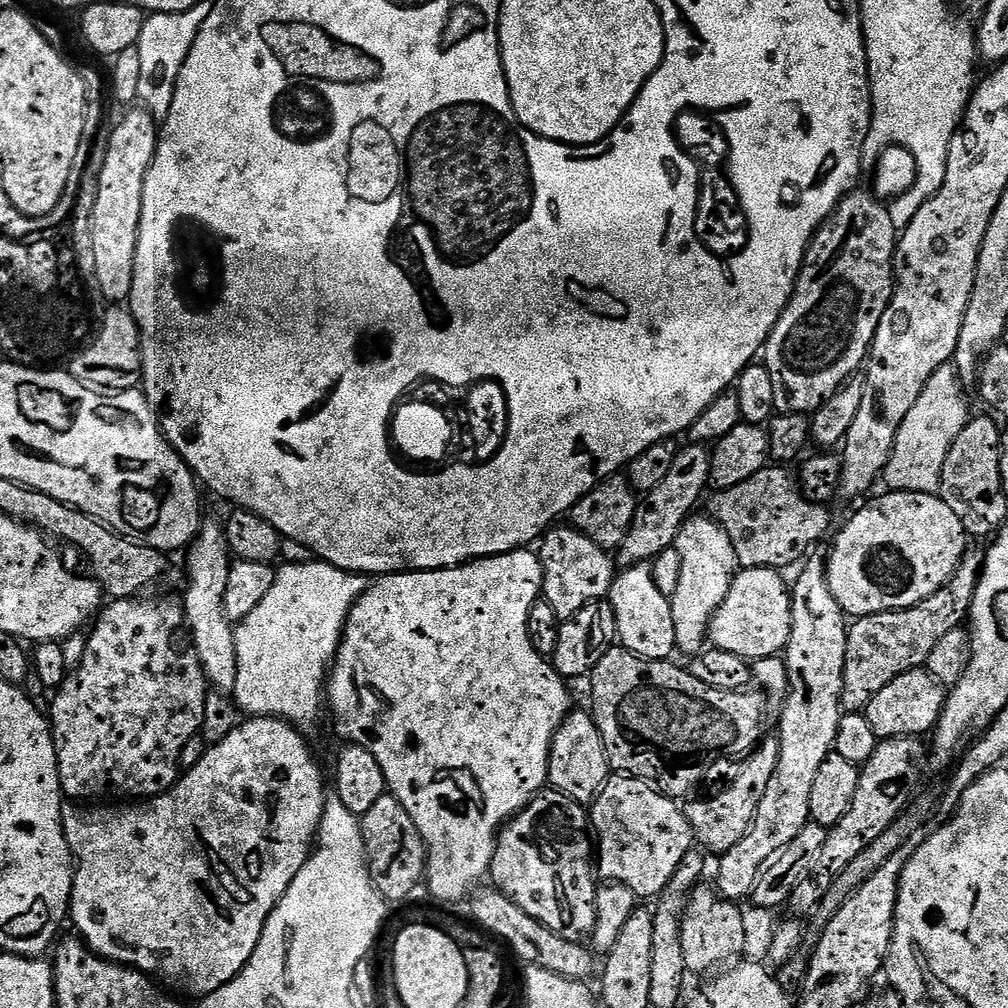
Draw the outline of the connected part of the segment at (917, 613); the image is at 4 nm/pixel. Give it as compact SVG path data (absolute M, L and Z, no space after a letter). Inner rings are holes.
M975 550L964 553L962 562L956 567L956 572L941 586L930 598L918 602L909 608L895 608L892 612L879 612L862 616L851 621L848 630L848 641L846 642L846 666L844 667L844 689L840 695L842 708L845 713L860 712L868 707L870 698L886 686L886 682L894 682L898 674L902 674L911 668L922 668L927 665L934 645L940 641L950 630L961 627L968 619L968 610L972 605L974 590L980 581L980 569L982 567L982 556Z

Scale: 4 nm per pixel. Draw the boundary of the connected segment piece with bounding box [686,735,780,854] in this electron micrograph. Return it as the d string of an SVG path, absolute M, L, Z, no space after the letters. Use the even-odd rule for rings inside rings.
M765 735L743 761L745 764L741 766L740 773L733 778L732 785L725 792L720 792L709 800L696 800L692 805L687 805L686 817L695 843L701 849L709 853L712 851L716 852L715 854L723 854L730 850L730 846L738 846L738 838L746 834L758 810L758 802L762 802L762 794L766 794L766 786L774 774L774 766L778 766L779 753L779 739L775 735Z

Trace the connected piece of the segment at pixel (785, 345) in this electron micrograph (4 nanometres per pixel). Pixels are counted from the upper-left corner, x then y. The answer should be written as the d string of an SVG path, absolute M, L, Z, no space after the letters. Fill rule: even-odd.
M853 190L838 202L824 225L812 236L804 265L788 299L786 310L778 318L774 330L762 349L762 363L774 381L774 406L777 413L815 414L846 381L865 367L872 351L874 334L886 314L894 291L894 265L898 229L890 218L888 204L871 191Z

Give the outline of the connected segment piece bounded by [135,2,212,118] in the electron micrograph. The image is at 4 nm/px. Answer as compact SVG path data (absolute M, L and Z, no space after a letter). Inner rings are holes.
M201 2L198 6L190 6L190 10L153 12L145 19L140 41L135 47L142 58L138 100L150 115L163 118L170 114L170 106L174 102L174 90L178 86L178 74L182 74L182 66L198 38L198 30L202 30L202 22L210 18L211 9L211 3Z

